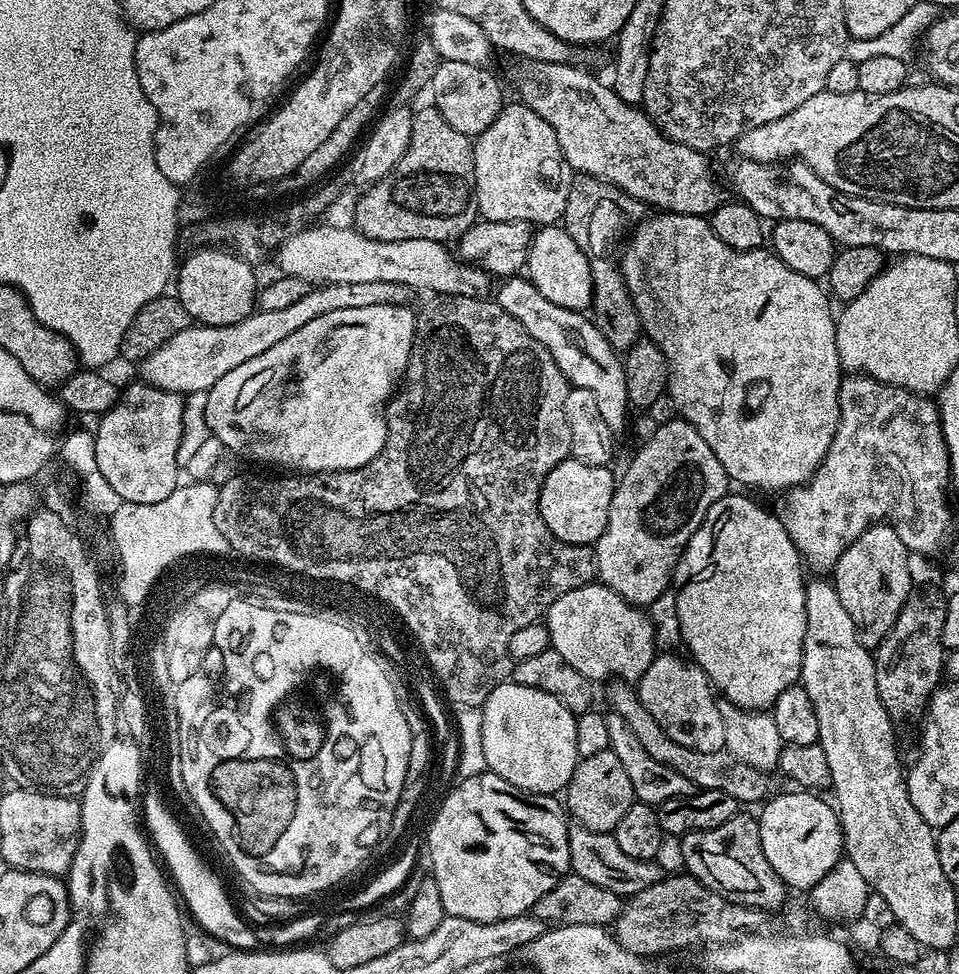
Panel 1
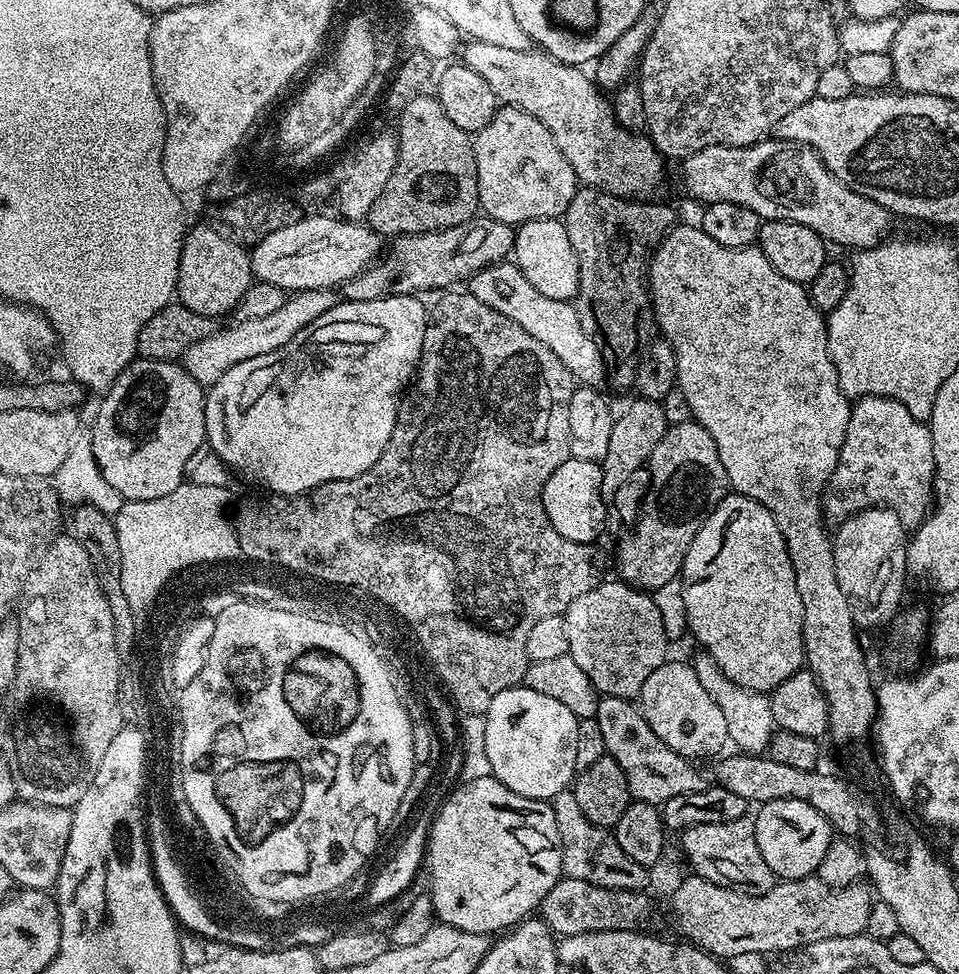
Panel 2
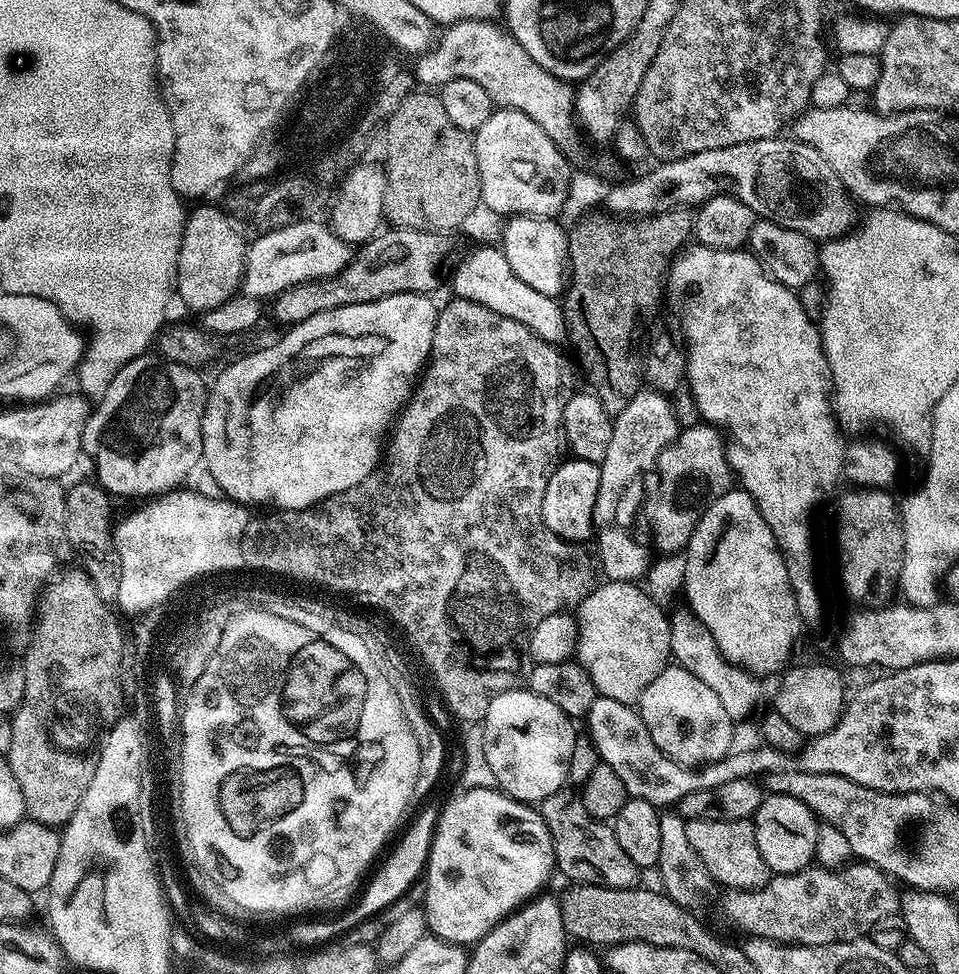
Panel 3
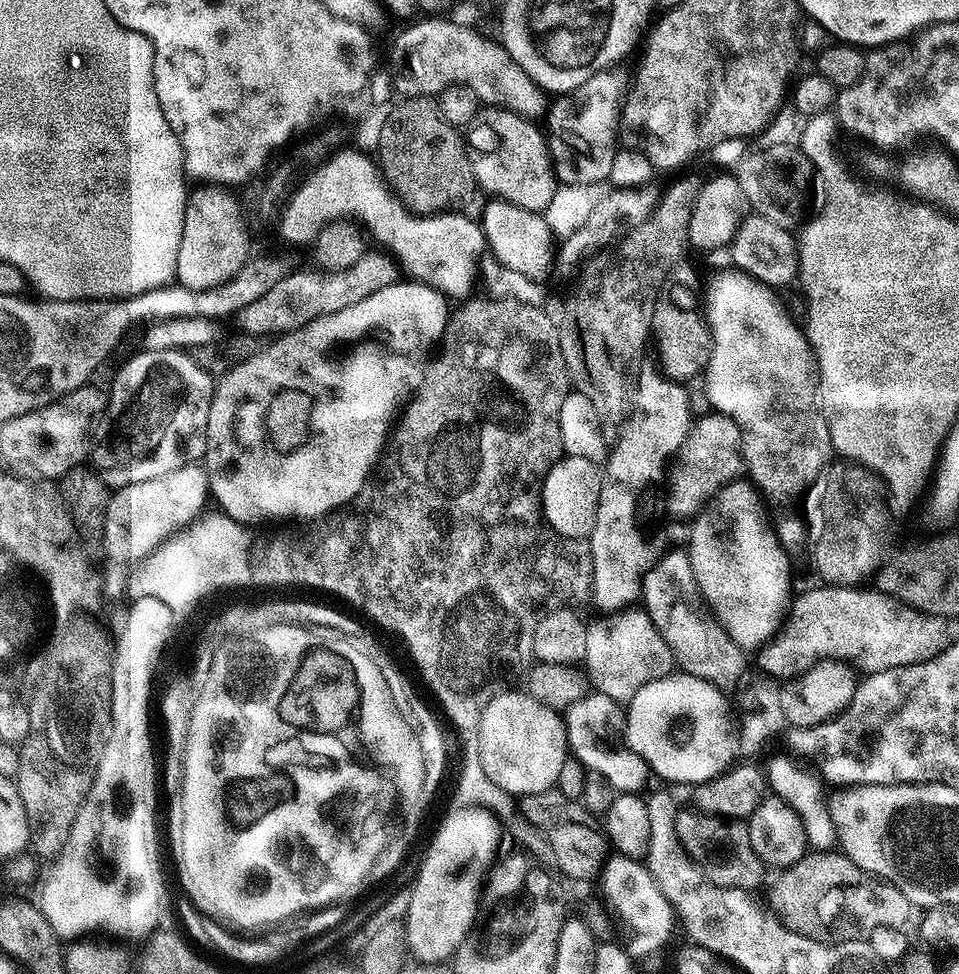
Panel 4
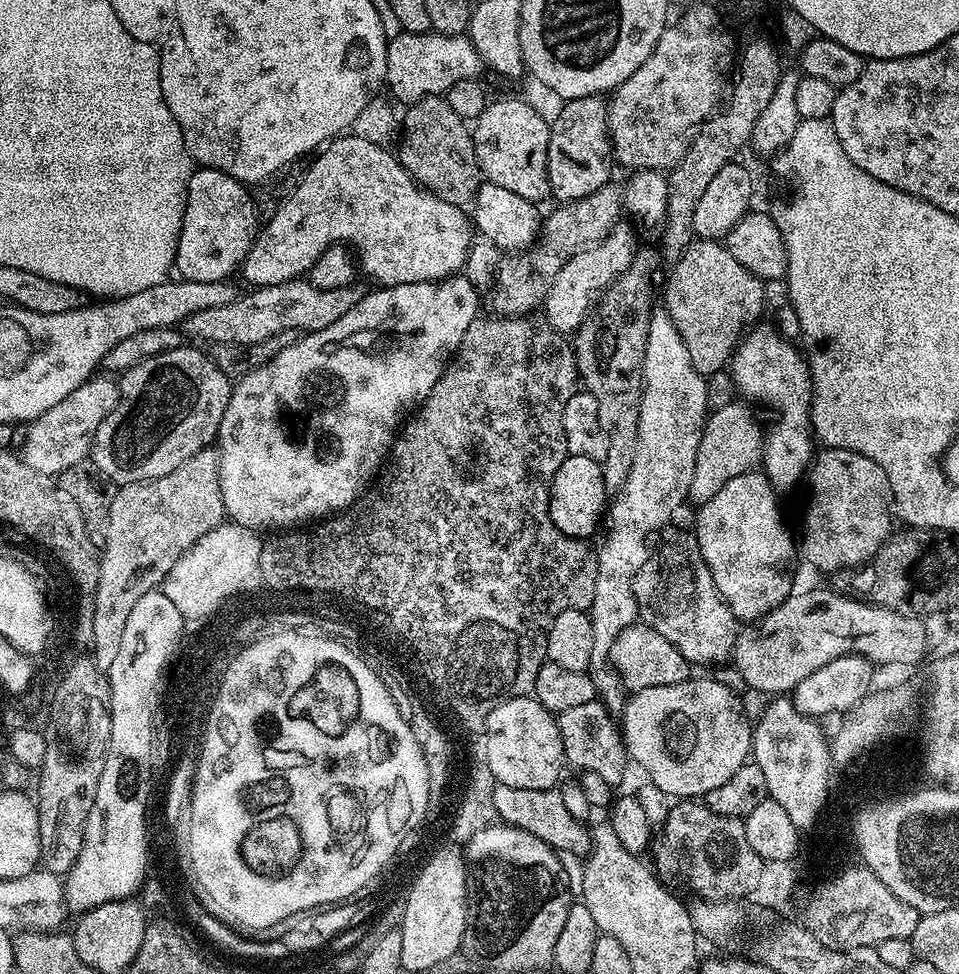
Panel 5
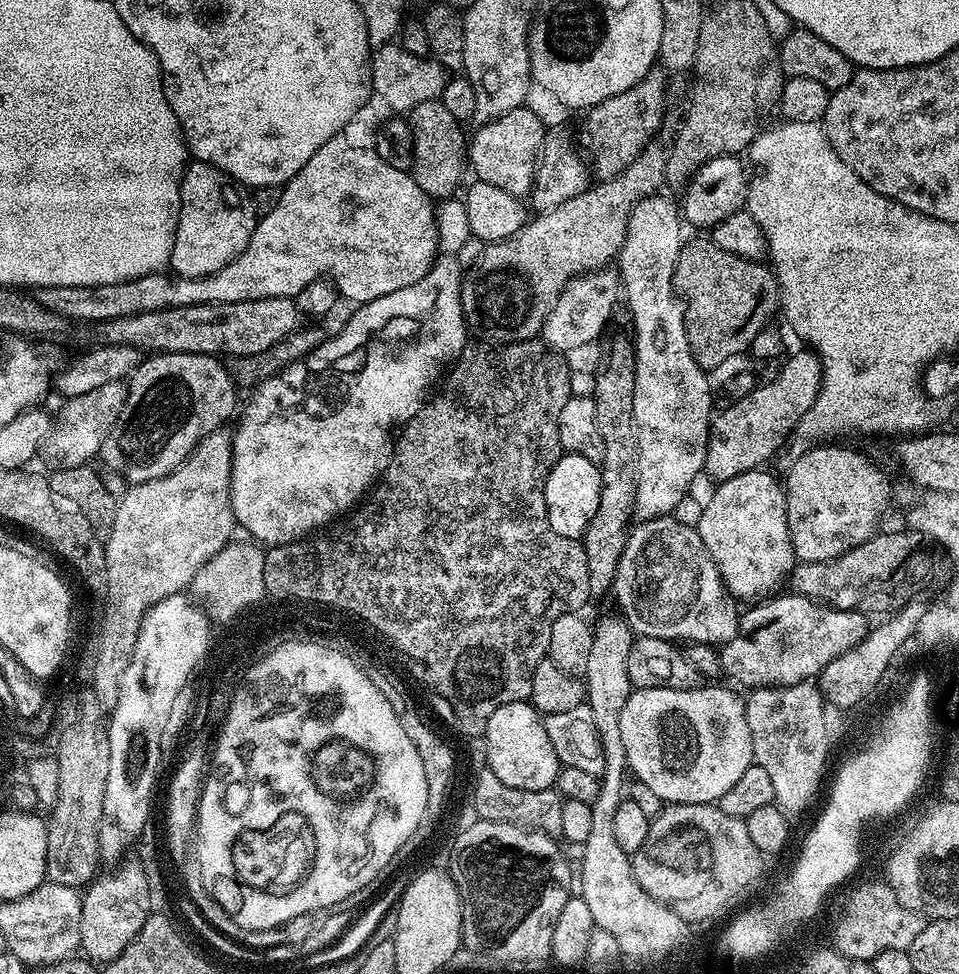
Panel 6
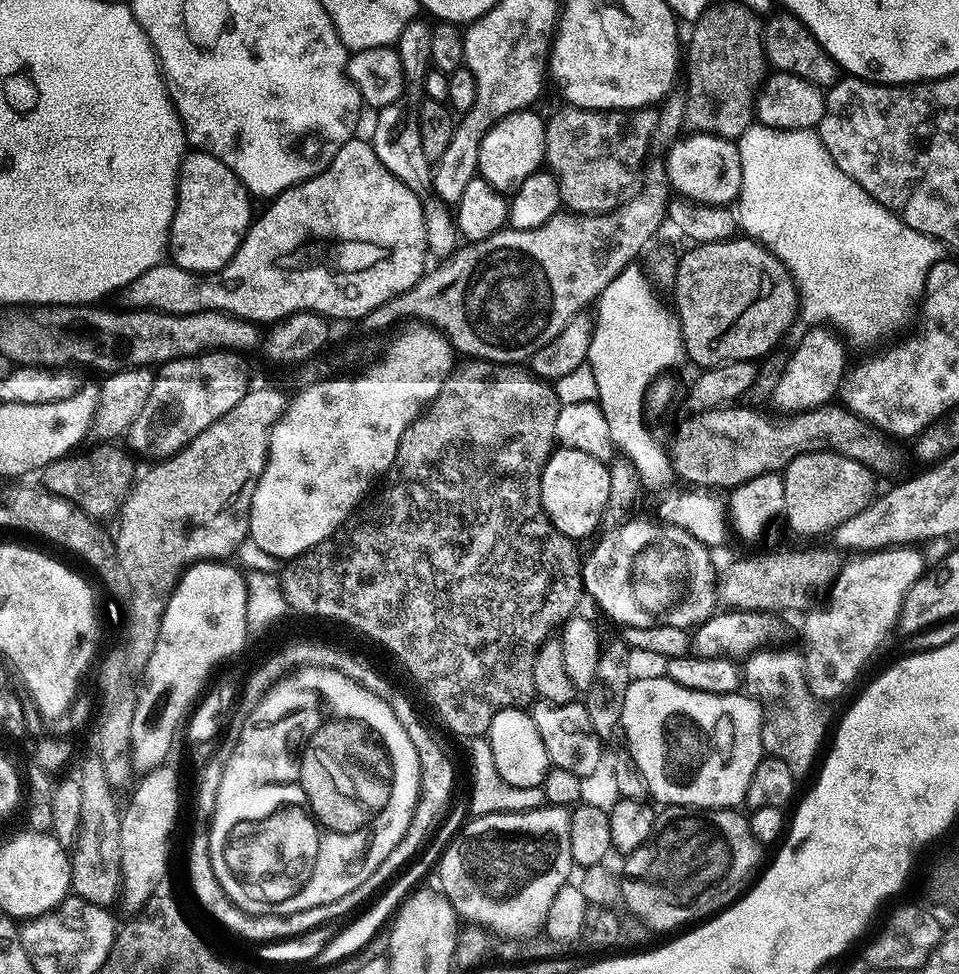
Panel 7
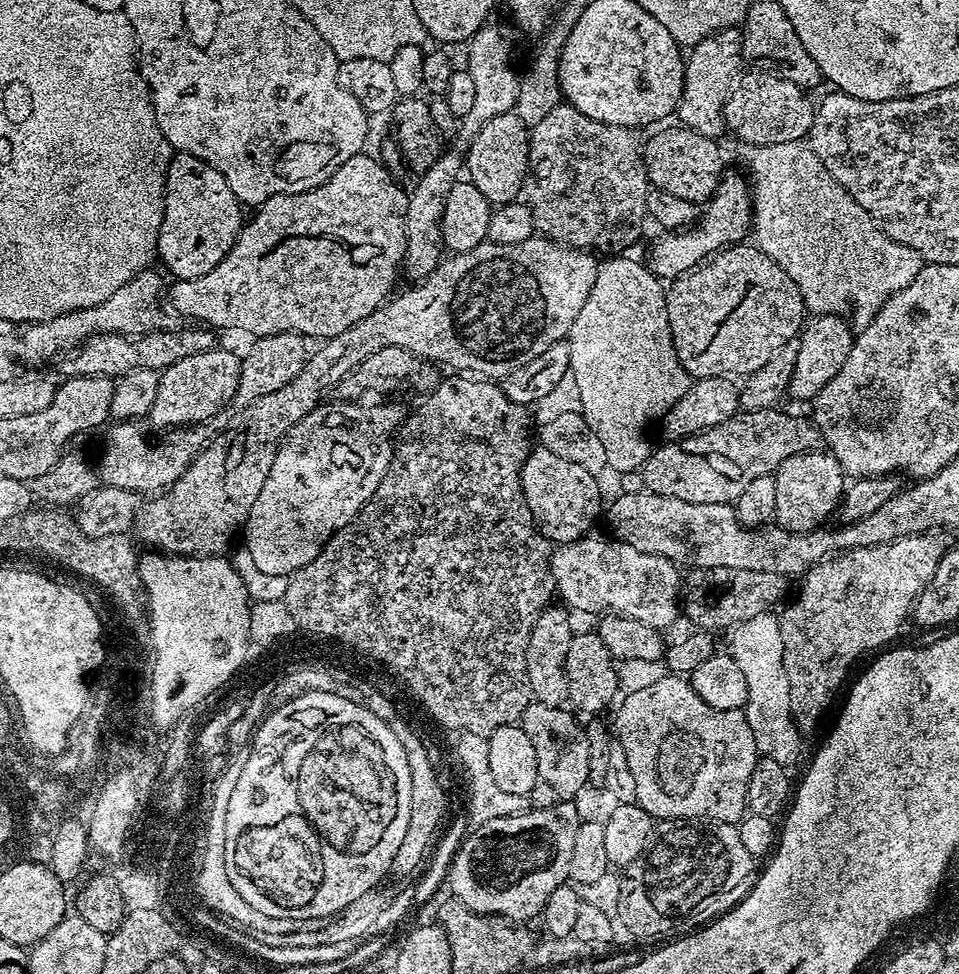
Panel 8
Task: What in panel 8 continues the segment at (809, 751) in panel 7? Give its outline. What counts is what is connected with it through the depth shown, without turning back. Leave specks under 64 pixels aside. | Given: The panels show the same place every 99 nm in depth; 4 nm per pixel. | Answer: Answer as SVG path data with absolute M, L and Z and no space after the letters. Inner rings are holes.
M771 611L758 614L754 618L742 621L731 629L732 648L730 655L742 669L748 687L748 703L742 711L748 719L750 730L754 734L756 751L760 756L774 758L782 765L791 765L791 760L800 756L802 733L792 716L790 702L790 682L784 673L784 639L779 619Z

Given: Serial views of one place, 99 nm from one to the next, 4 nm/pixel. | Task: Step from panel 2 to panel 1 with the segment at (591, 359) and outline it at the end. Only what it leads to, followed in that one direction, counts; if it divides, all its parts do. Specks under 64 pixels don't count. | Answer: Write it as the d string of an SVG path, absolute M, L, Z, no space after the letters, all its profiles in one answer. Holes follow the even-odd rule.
M523 275L501 279L499 284L500 289L494 293L496 304L514 318L518 318L518 322L526 326L526 334L530 334L530 338L538 338L538 342L542 342L542 346L550 350L554 362L560 367L571 387L590 390L594 398L598 398L598 411L602 413L606 426L610 426L613 434L620 434L628 424L630 405L626 394L624 361L618 355L617 349L612 348L610 342L606 342L598 326L583 311L550 302L550 298L538 294L532 281Z

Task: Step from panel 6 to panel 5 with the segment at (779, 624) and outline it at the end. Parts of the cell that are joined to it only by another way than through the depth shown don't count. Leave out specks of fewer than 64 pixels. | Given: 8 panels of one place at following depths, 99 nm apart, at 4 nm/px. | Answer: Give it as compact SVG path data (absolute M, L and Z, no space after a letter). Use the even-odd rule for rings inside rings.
M839 591L799 592L786 597L758 623L745 625L737 633L732 664L753 691L768 692L767 695L770 696L791 694L798 686L798 682L814 674L818 666L826 666L826 662L834 662L834 658L843 656L865 656L873 665L880 666L880 664L916 664L924 655L929 655L928 636L921 617L857 600Z

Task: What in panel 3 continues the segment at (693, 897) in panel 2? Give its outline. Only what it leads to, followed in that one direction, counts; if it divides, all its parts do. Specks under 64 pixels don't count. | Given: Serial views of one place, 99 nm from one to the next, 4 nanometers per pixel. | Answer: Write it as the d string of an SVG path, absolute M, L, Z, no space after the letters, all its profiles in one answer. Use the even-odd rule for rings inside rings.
M849 862L838 868L809 866L800 872L773 875L760 888L729 891L728 914L751 937L760 936L778 944L804 944L807 948L841 944L867 937L871 928L879 929L887 916L899 913L901 893L895 887L888 873L867 862Z

